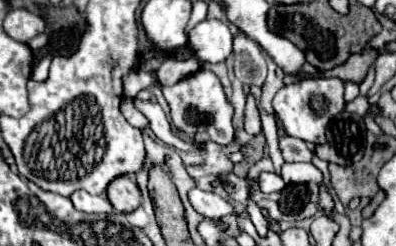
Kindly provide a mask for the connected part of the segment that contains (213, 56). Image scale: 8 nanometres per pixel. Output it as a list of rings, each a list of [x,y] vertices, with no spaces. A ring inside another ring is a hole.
[[[205,19],[189,35],[189,43],[203,63],[221,63],[231,55],[233,35],[223,21]]]

